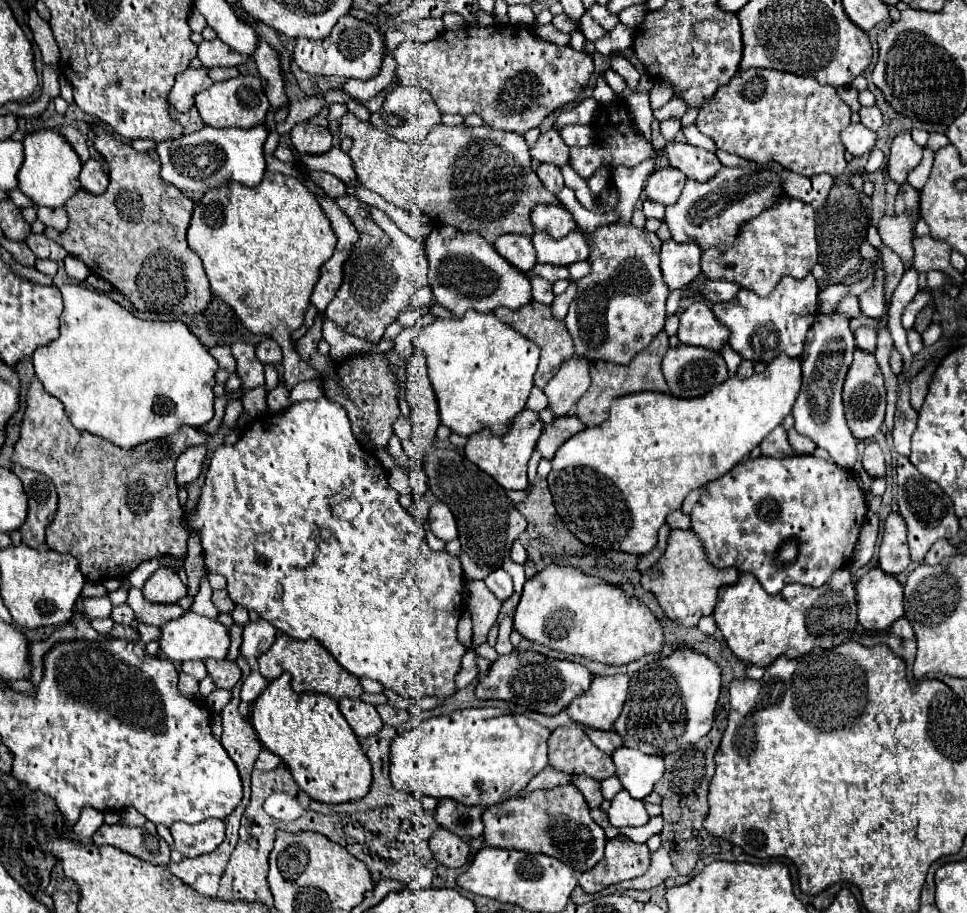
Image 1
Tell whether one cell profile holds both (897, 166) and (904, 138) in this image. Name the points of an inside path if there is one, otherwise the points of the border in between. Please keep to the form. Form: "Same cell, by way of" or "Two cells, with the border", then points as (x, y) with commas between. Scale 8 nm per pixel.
Same cell, by way of (904, 152)

